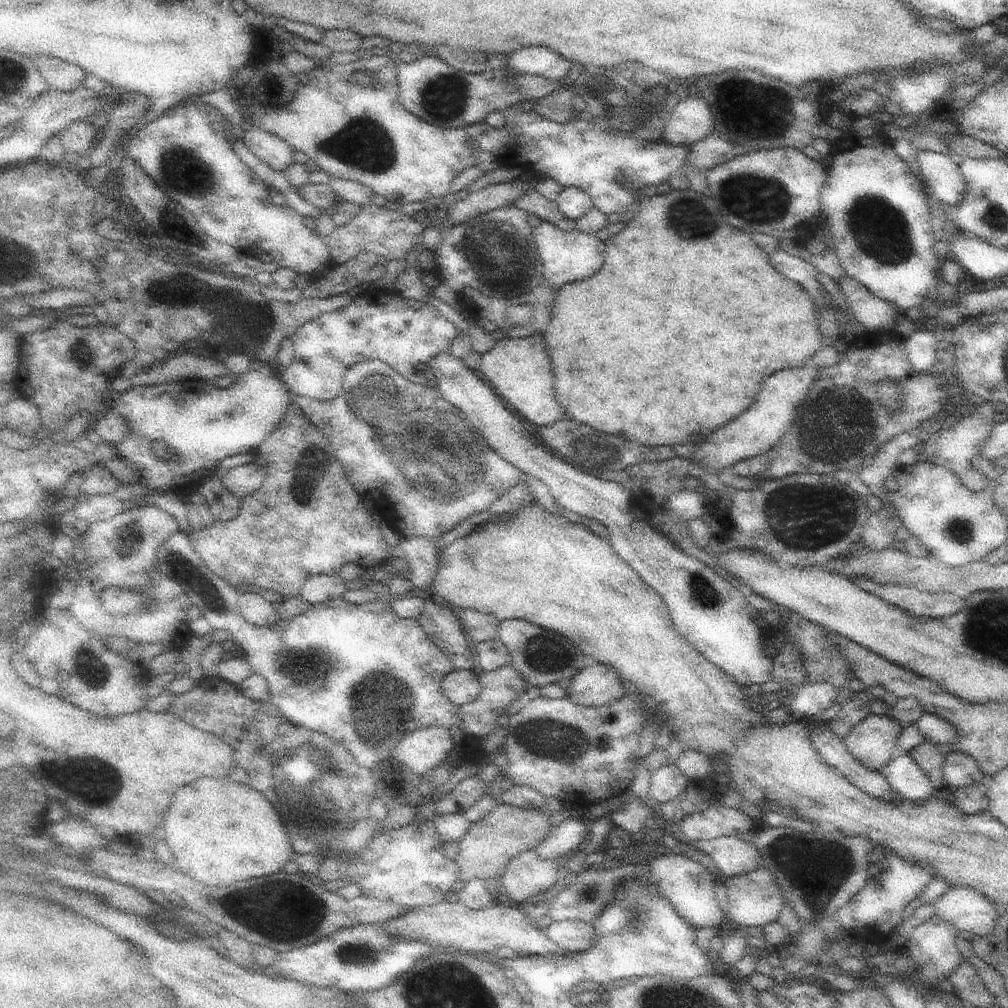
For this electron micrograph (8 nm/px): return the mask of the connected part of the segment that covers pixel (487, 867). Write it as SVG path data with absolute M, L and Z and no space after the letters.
M500 802L482 820L472 823L466 835L460 840L455 862L459 869L459 879L465 884L474 878L494 879L499 883L508 864L524 852L536 848L550 833L550 812L536 808L522 809Z

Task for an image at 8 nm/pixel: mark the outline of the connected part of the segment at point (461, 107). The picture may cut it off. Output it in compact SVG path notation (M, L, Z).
M424 56L415 62L397 61L398 96L402 106L417 118L441 128L465 128L476 122L485 122L494 110L519 106L524 100L541 100L564 86L564 80L542 76L515 74L509 70L486 70L482 74L468 74L444 64L440 58Z

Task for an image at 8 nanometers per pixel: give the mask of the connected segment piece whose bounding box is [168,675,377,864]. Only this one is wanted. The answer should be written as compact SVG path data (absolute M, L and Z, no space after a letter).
M219 675L205 676L190 692L175 695L168 712L190 726L218 736L236 750L238 766L248 774L250 786L262 792L278 812L296 855L312 854L320 864L328 858L338 858L341 853L337 848L339 836L345 837L354 822L370 816L370 804L377 795L372 770L358 764L342 744L322 733L294 726L274 704L247 698L238 687Z

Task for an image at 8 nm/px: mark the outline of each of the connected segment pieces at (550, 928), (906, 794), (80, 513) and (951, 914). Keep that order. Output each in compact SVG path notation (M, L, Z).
M579 920L548 921L542 923L545 934L553 941L572 953L590 950L596 940L594 926Z
M895 754L883 774L892 790L905 800L921 803L937 792L930 778L908 754Z
M90 495L79 499L72 510L78 520L89 525L97 521L112 520L126 509L123 502L114 495Z
M951 886L934 904L935 913L955 928L978 936L988 936L996 928L998 906L980 890L970 886Z

